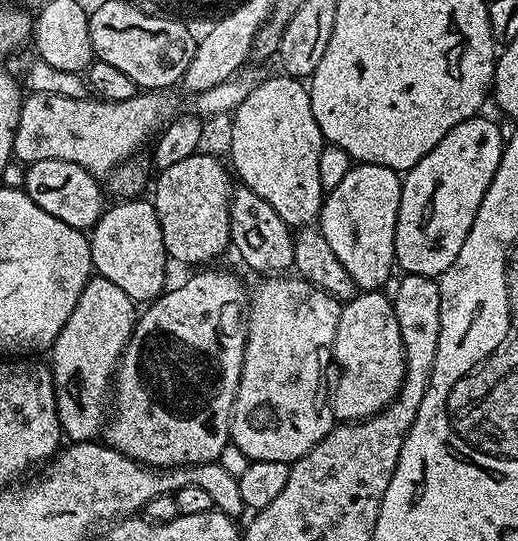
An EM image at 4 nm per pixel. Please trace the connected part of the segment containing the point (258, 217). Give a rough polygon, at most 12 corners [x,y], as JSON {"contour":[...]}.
{"contour":[[238,184],[229,240],[257,275],[293,269],[291,227]]}

